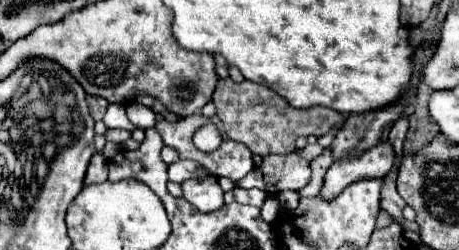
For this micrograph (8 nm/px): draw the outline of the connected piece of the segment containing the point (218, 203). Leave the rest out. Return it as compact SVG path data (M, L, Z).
M193 177L183 181L181 187L183 197L203 213L223 207L223 189L215 177Z

